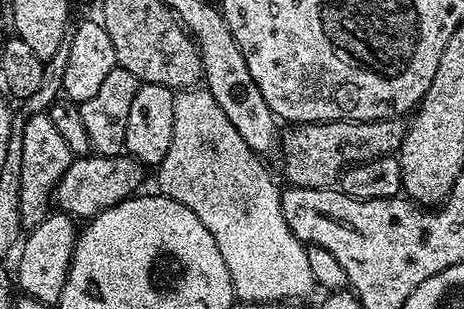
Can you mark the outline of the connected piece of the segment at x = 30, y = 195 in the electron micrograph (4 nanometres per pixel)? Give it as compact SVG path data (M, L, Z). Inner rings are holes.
M48 113L31 116L23 132L23 184L19 184L19 212L21 225L25 228L35 227L49 217L57 185L75 157L68 140L50 118Z

